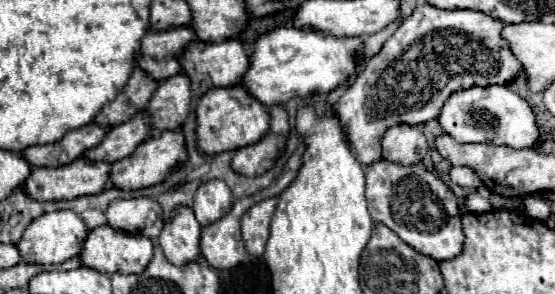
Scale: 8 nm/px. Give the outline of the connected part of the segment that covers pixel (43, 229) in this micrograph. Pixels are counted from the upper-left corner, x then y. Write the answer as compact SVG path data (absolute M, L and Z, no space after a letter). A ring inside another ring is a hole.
M58 210L50 214L38 216L38 220L32 220L22 234L22 240L18 240L16 248L22 256L22 262L28 264L62 264L64 260L70 260L80 254L80 246L88 234L86 224L80 220L78 214L70 210Z

